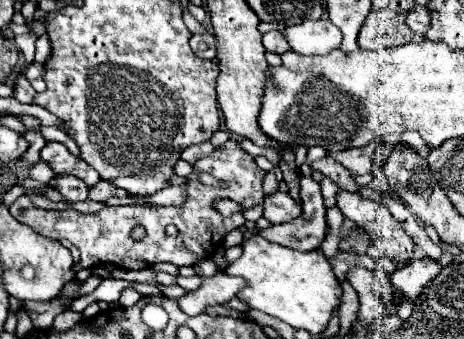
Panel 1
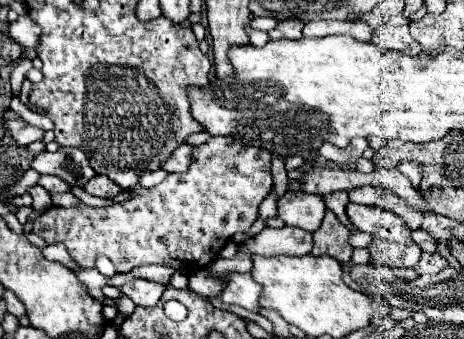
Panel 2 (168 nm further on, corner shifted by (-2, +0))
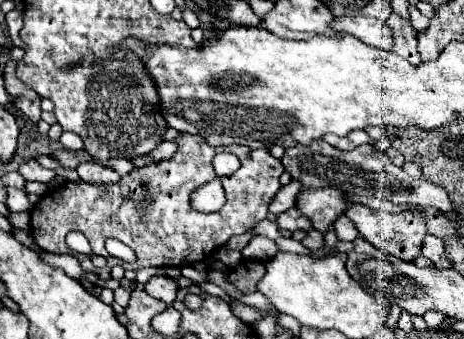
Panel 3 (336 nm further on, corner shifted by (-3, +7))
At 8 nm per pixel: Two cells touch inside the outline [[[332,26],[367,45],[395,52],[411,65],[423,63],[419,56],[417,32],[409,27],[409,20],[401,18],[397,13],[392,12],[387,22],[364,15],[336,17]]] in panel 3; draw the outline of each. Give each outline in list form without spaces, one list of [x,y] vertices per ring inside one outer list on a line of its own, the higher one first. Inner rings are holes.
[[[392,12],[386,23],[389,24],[393,33],[392,52],[409,61],[411,65],[422,64],[423,60],[419,56],[418,50],[417,32],[409,27],[409,20],[405,20],[397,13]]]
[[[364,15],[351,17],[336,17],[332,22],[334,29],[342,31],[343,34],[353,35],[356,39],[372,45],[380,50],[392,51],[393,33],[389,24]]]

